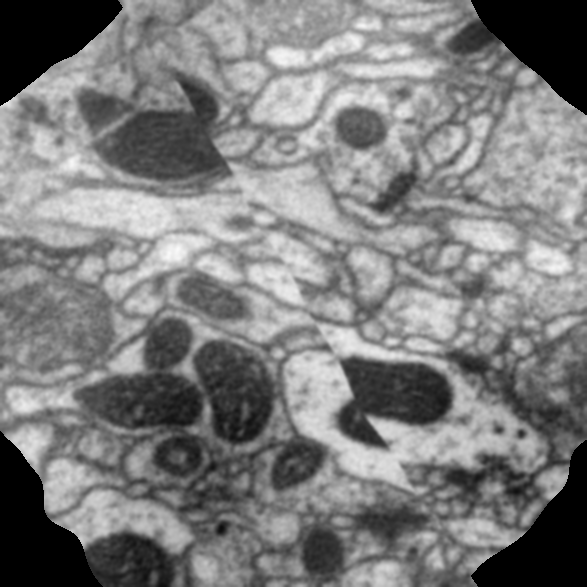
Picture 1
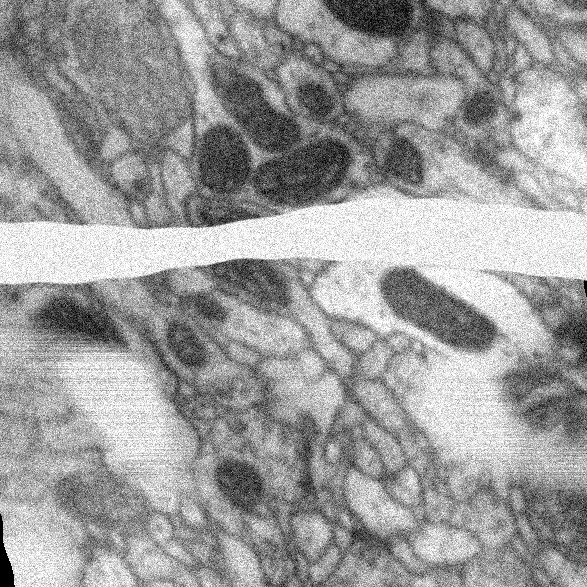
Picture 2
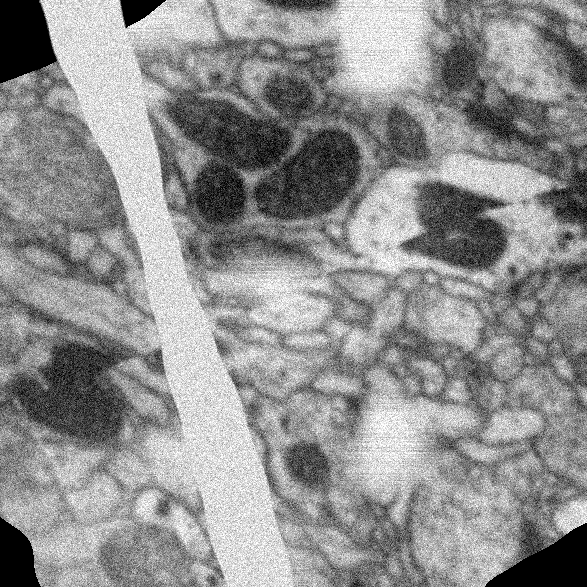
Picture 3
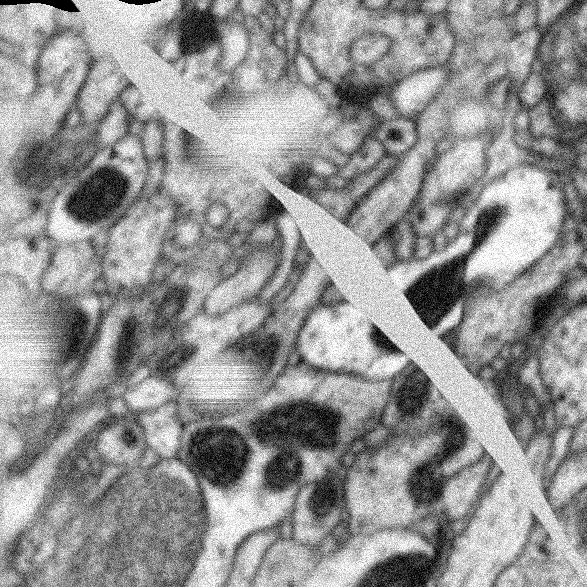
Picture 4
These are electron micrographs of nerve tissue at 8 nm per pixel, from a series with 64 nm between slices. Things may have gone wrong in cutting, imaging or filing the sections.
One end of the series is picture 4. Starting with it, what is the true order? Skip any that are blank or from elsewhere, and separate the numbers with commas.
4, 2, 3, 1

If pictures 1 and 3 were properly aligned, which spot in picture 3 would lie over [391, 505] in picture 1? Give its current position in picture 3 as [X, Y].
[499, 140]

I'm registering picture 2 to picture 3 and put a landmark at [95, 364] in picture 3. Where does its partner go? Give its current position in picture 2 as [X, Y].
[84, 324]

